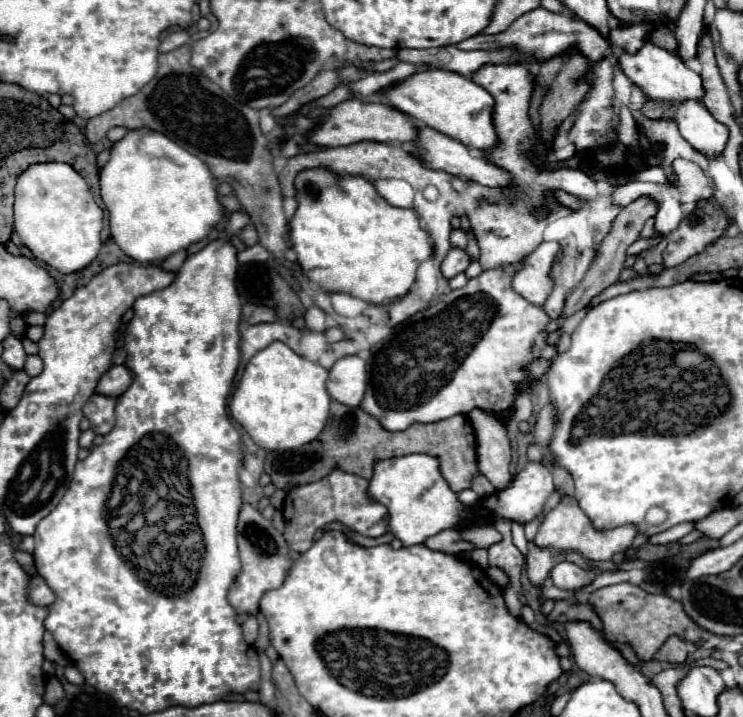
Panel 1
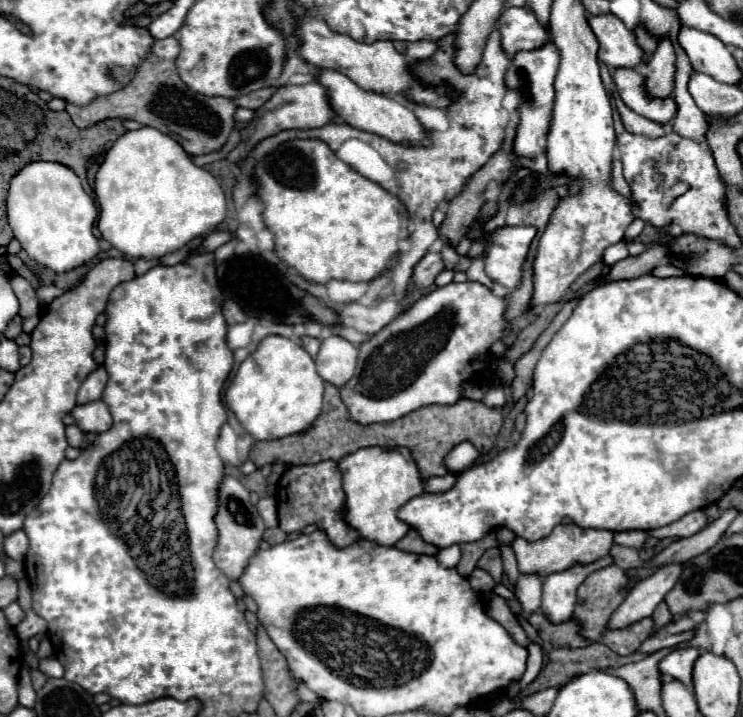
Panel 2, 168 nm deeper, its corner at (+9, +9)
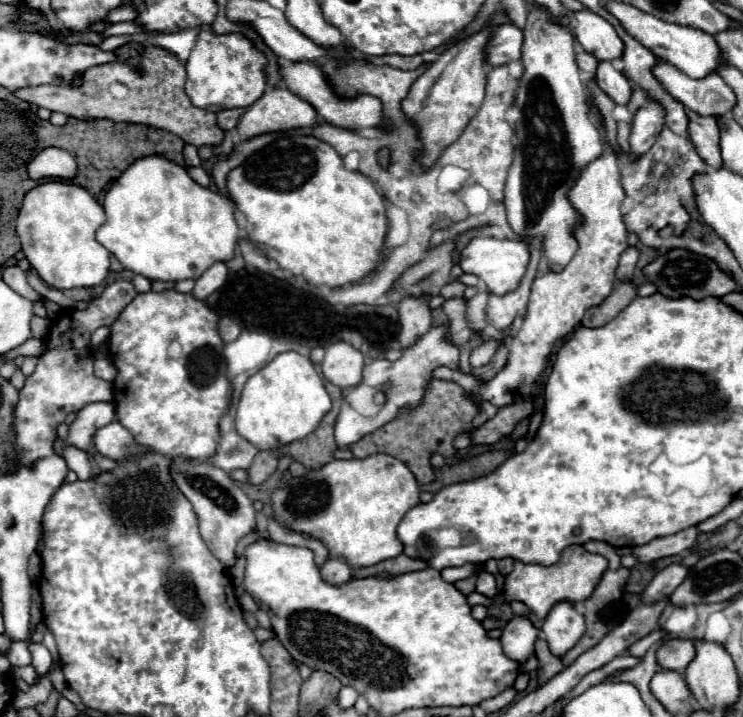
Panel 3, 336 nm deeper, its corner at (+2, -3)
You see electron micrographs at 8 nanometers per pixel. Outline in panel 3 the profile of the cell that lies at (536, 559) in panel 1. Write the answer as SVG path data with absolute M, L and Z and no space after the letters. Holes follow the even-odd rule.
M513 618L505 624L499 642L507 658L523 664L533 654L537 634L537 628L527 618Z

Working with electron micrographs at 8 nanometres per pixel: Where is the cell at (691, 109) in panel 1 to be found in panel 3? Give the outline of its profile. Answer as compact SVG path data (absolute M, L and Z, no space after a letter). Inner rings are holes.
M599 62L595 82L609 98L613 98L613 102L623 104L623 106L629 102L631 98L629 80L623 76L623 72L615 70L609 62Z

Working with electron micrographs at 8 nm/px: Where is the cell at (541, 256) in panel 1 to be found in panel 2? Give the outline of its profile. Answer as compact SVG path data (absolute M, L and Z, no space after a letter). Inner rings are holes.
M534 226L498 228L486 248L486 274L504 288L516 290L522 284L522 266L534 236Z

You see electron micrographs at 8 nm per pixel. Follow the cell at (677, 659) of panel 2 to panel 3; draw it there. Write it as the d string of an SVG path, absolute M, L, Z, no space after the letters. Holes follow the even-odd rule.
M669 638L657 650L657 662L663 670L685 670L695 658L695 646L685 638Z

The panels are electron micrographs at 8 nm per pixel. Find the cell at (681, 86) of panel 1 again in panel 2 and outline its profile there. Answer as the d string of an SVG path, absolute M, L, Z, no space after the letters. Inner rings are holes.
M606 14L590 18L590 26L600 42L598 58L608 68L640 68L644 50L638 44L634 30L630 30L620 18Z

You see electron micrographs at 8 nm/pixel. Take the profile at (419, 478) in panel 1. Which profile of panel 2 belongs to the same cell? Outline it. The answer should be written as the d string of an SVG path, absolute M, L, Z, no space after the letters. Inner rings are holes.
M360 448L354 454L338 462L344 476L346 492L346 510L344 520L354 526L362 538L372 540L382 546L394 546L400 538L406 536L410 526L402 522L396 512L412 498L422 496L424 480L408 448Z

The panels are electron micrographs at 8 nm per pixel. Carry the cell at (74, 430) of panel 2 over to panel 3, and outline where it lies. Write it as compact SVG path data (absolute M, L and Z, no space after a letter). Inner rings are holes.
M67 446L67 448L63 450L63 458L67 460L69 468L77 474L77 478L79 478L79 480L89 480L89 478L93 478L87 452L77 450L77 448L73 448L73 446Z

